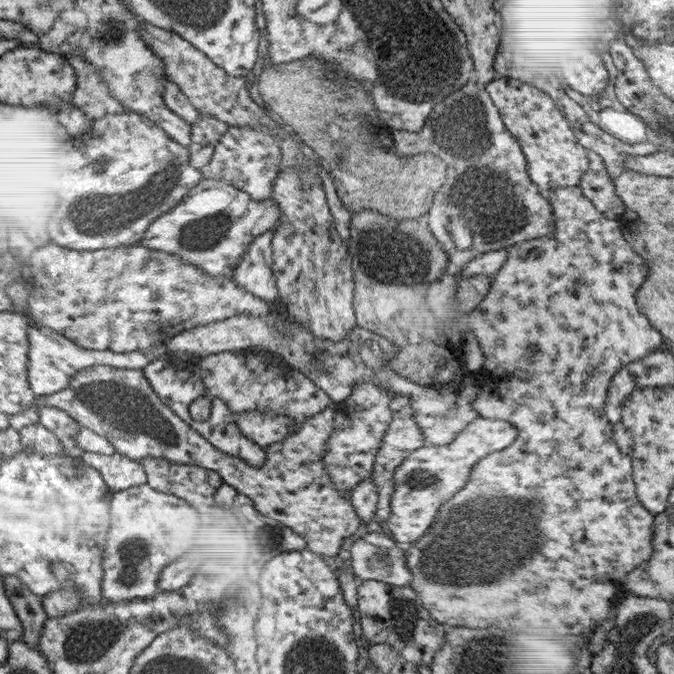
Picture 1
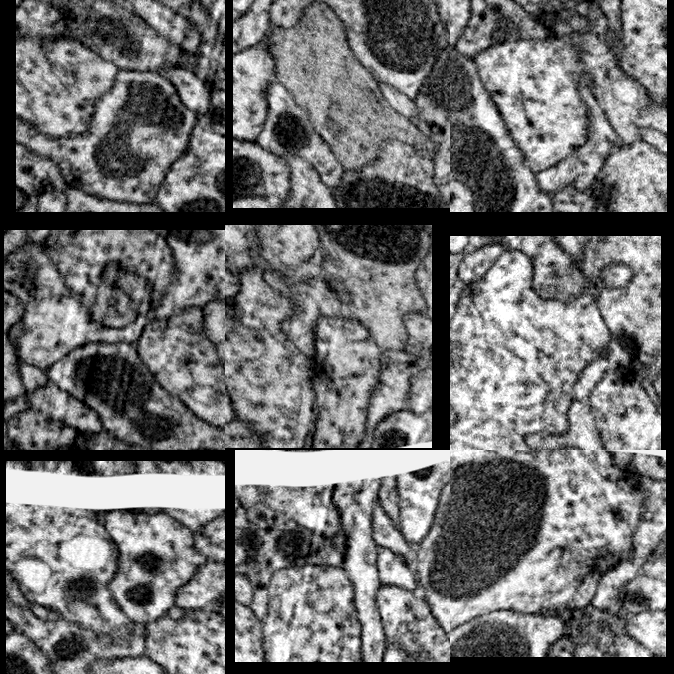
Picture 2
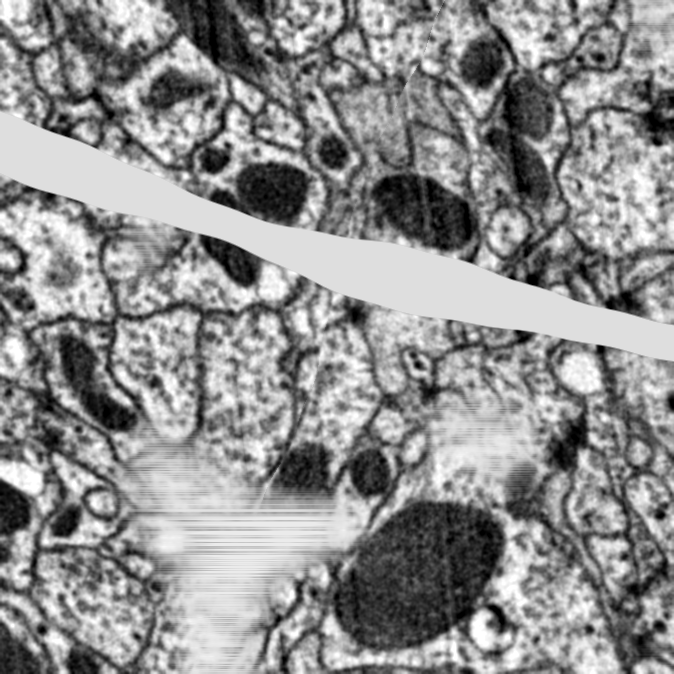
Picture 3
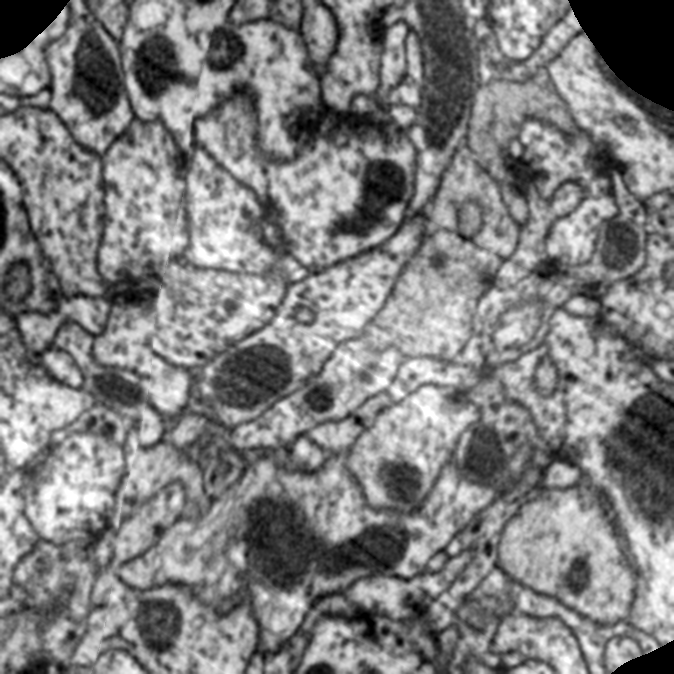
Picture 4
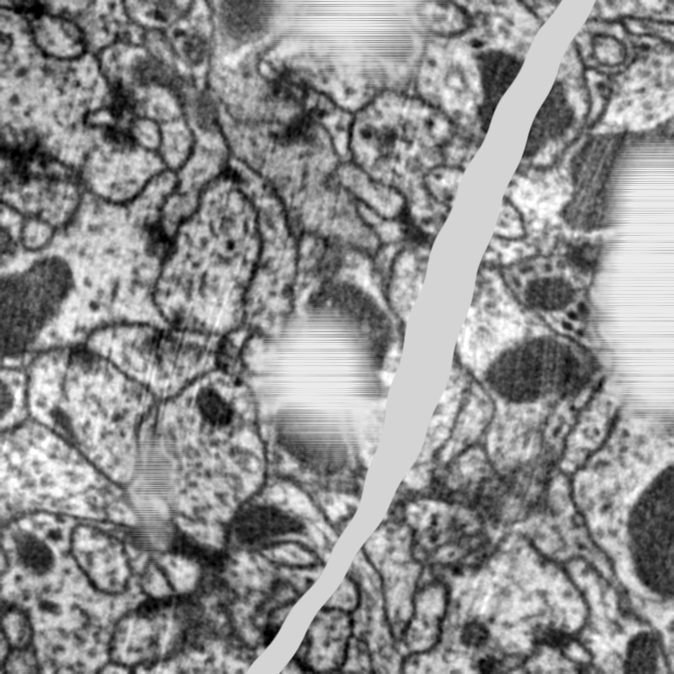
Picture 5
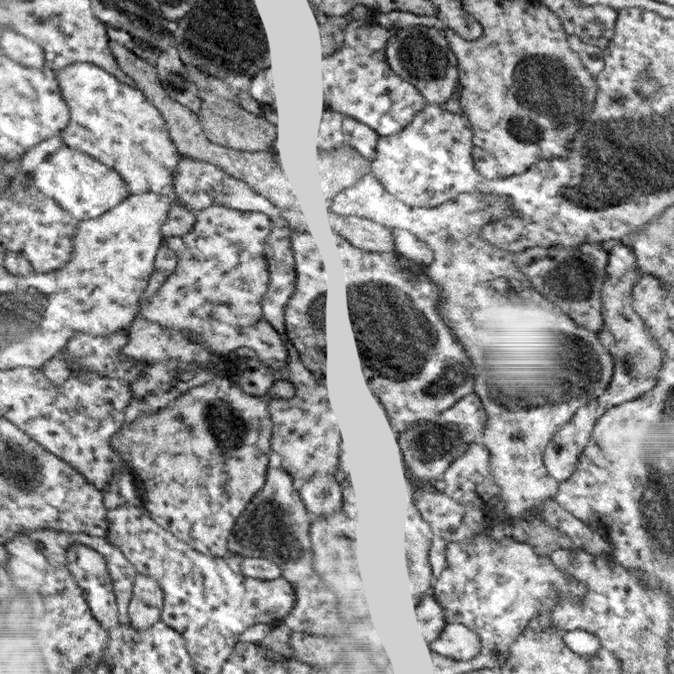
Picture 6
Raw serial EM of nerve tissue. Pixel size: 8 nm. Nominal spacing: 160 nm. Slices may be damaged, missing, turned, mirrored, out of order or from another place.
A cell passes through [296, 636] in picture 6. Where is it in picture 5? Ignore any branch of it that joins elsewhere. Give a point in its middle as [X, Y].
[357, 659]

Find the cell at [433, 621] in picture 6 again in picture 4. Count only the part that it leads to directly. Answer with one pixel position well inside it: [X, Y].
[289, 546]

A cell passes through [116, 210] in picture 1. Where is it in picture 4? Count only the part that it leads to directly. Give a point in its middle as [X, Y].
[319, 32]

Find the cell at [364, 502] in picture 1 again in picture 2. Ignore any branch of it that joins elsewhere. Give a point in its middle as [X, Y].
[387, 535]

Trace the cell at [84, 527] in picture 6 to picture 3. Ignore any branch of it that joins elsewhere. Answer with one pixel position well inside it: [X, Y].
[7, 414]

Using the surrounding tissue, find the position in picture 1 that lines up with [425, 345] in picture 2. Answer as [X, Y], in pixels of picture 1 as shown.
[447, 382]

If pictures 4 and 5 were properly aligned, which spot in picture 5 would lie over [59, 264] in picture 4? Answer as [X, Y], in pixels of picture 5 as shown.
[109, 510]

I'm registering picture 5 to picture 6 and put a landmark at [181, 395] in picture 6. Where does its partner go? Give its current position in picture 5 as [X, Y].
[172, 384]

